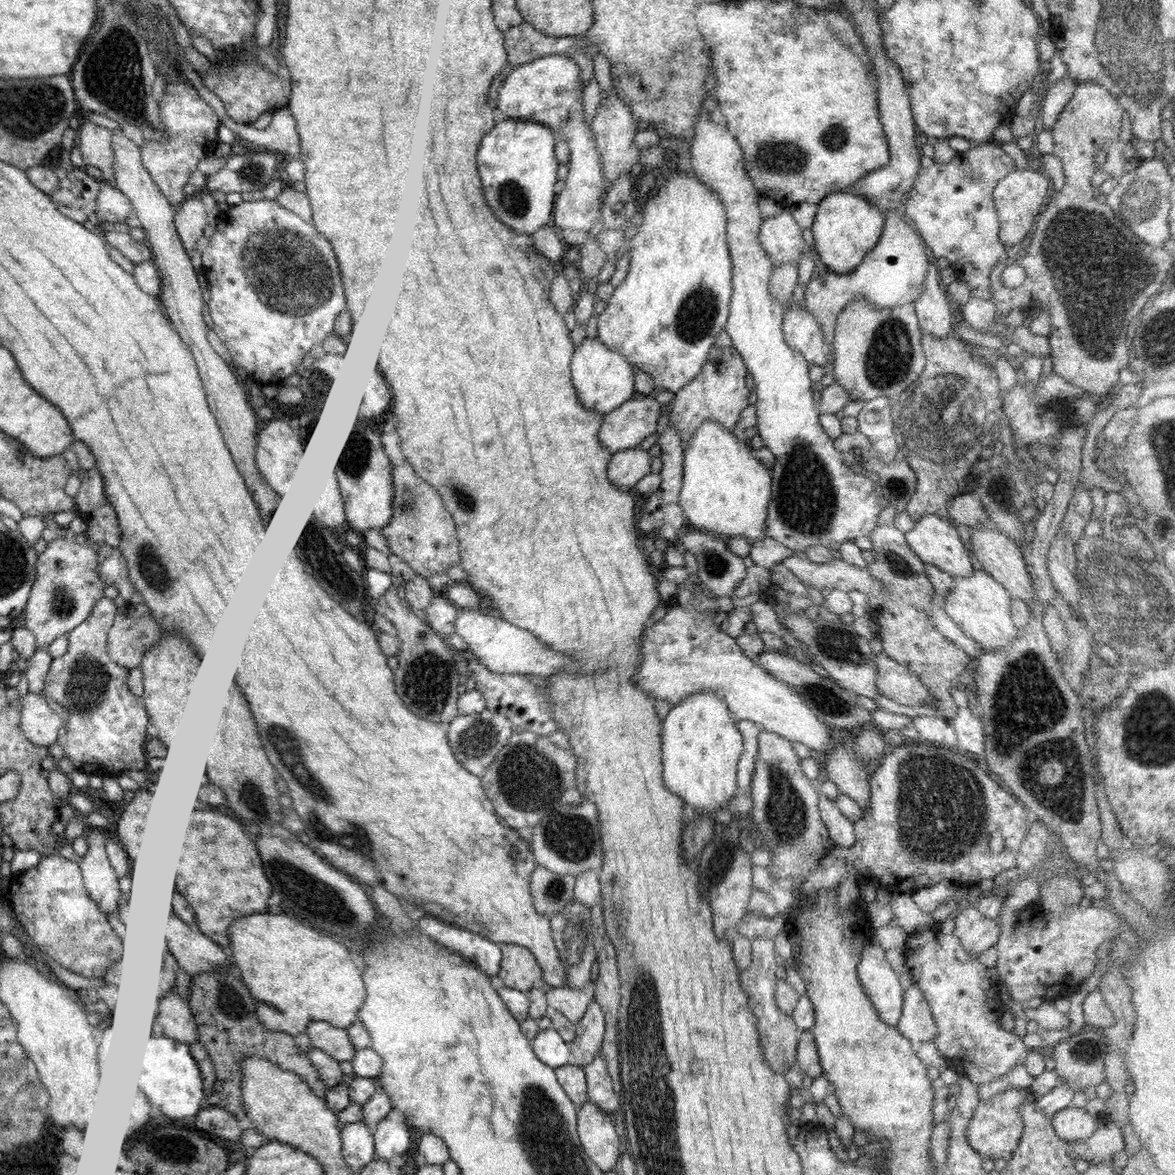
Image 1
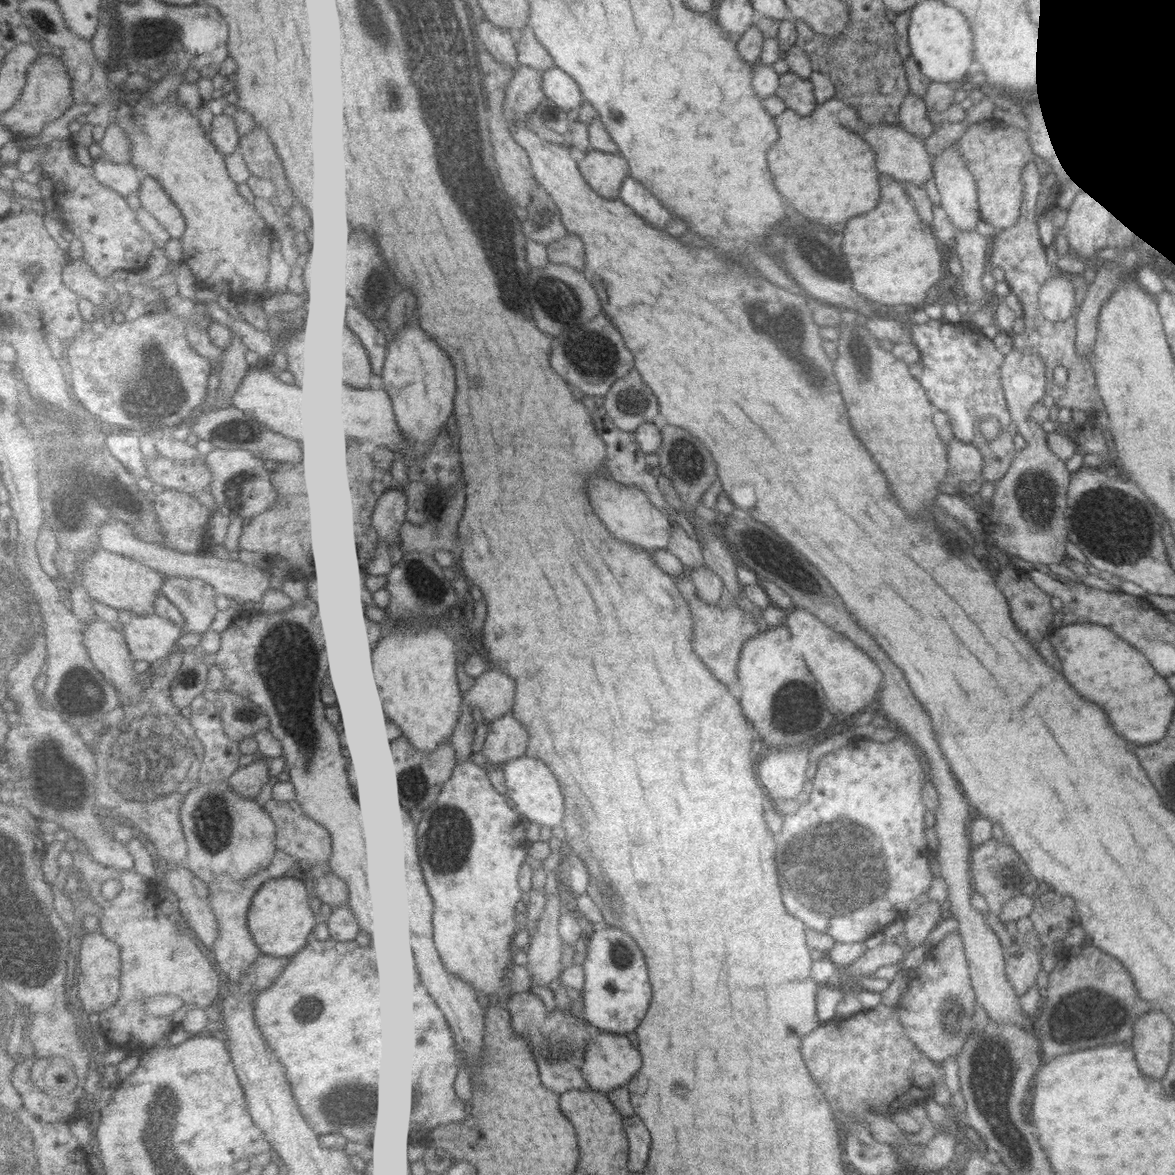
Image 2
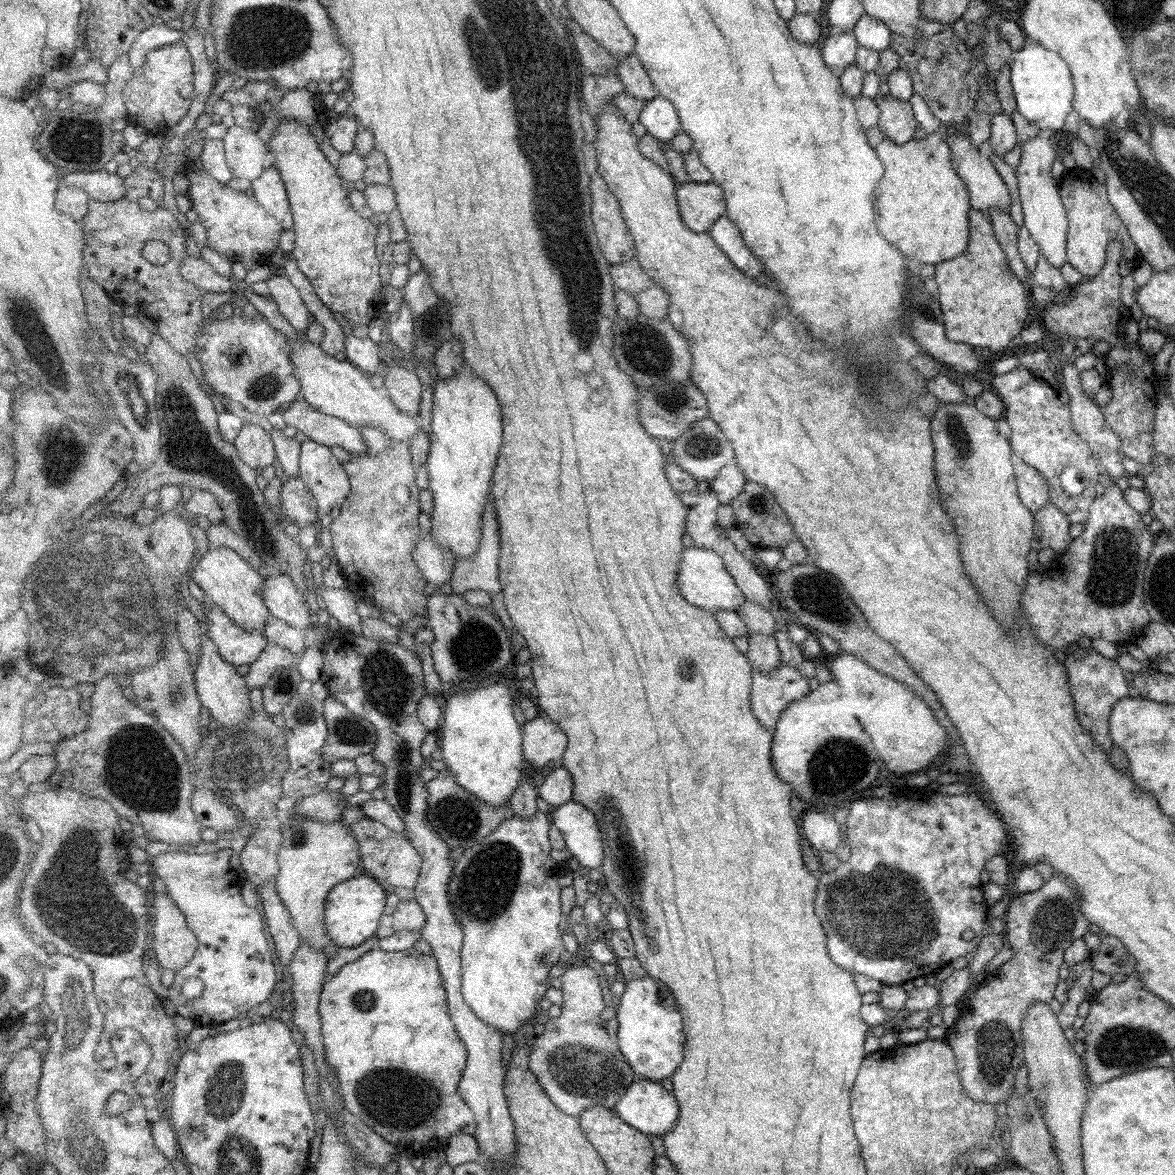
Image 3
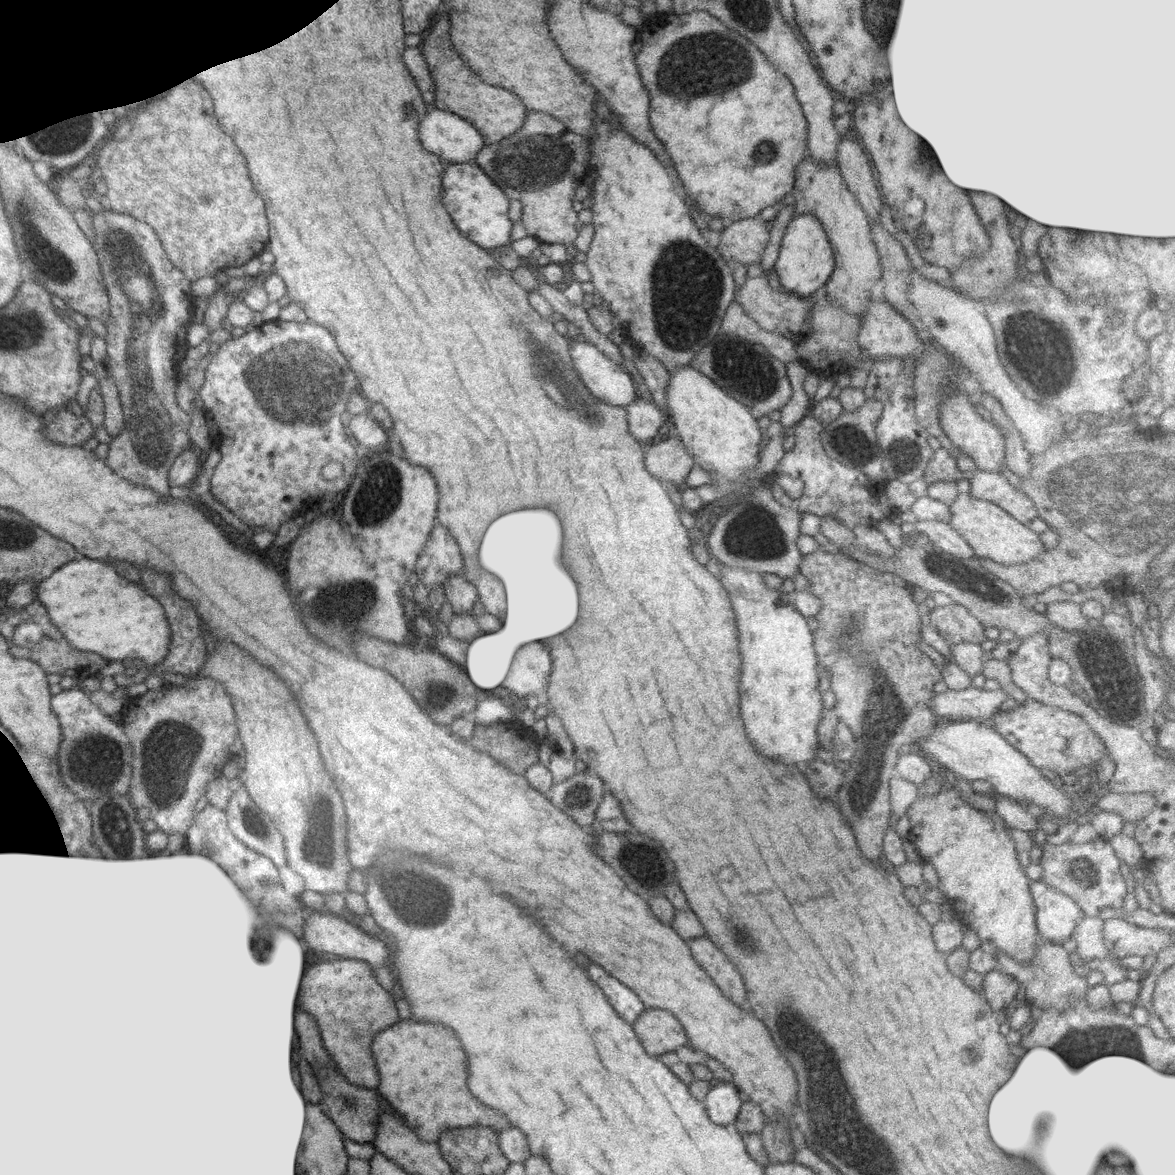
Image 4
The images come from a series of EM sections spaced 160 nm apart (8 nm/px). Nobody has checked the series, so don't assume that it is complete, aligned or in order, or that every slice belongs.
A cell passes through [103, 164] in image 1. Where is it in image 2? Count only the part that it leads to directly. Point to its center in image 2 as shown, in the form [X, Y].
[1021, 970]

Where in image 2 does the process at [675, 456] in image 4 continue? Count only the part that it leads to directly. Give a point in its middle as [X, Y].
[495, 694]

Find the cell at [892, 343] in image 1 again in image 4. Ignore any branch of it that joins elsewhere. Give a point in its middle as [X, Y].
[854, 280]

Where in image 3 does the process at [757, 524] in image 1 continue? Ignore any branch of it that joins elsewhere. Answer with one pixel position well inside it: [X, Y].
[483, 743]

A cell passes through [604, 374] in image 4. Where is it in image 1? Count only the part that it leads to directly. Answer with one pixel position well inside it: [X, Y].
[601, 381]

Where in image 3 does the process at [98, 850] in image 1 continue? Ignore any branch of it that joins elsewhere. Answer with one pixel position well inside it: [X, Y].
[1044, 217]

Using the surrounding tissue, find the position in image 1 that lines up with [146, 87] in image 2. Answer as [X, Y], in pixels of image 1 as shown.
[888, 1118]

